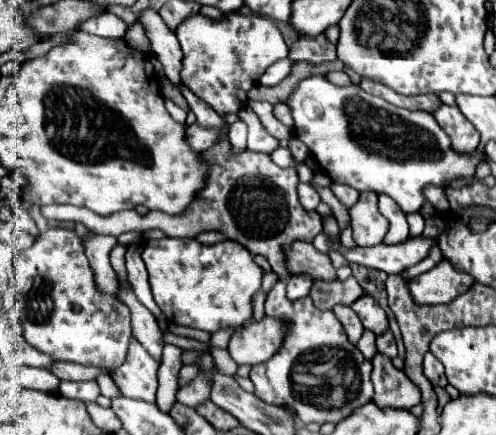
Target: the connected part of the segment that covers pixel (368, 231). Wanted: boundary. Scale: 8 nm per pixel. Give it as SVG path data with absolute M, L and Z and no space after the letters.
M361 193L359 201L349 209L353 241L357 245L379 245L388 229L389 221L377 209L377 193Z

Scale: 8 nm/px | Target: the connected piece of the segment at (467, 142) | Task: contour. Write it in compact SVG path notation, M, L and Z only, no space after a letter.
M441 105L433 117L439 123L439 127L451 137L453 149L457 149L457 152L467 153L478 147L479 131L471 125L471 121L467 121L467 117L463 117L459 107Z

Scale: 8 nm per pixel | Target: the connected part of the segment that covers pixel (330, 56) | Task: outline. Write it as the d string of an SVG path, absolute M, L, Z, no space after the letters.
M321 33L317 37L307 37L301 35L291 47L289 47L289 55L287 55L293 63L297 61L307 61L313 65L325 63L325 61L335 61L335 45L327 41L327 37Z

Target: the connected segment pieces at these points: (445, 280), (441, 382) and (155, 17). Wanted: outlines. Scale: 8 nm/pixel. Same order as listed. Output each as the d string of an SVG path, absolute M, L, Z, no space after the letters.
M443 259L431 271L421 273L409 281L409 291L419 305L445 305L463 295L475 279L463 271L457 271L451 261Z
M427 353L423 357L423 373L431 381L433 387L447 387L447 377L443 373L443 363L433 353Z
M153 9L143 11L139 23L145 27L147 37L151 39L153 53L161 61L165 77L173 83L173 87L179 89L179 85L183 85L181 83L181 67L183 67L181 59L183 59L183 53L181 53L181 47L179 47L179 41L175 37L175 33L165 25L161 15L157 11L153 11Z

